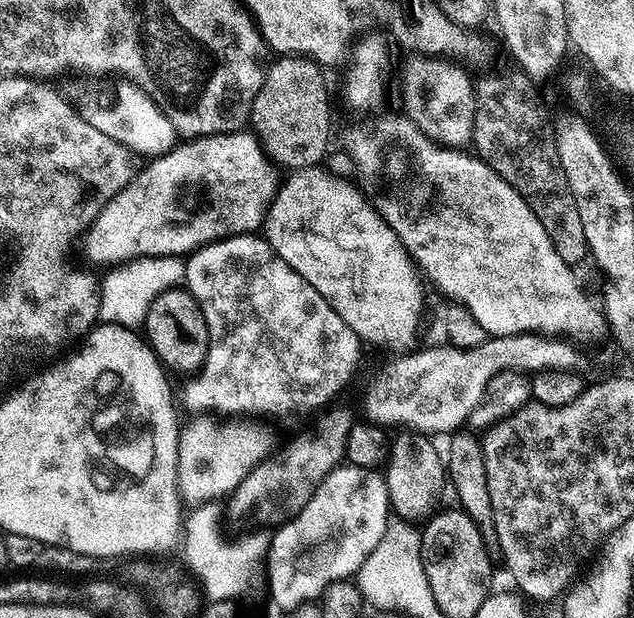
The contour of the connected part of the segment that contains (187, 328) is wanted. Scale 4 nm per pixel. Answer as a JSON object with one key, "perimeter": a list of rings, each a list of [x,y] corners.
{"perimeter":[[[176,285],[161,292],[153,300],[147,318],[141,326],[143,330],[147,329],[147,334],[145,333],[147,345],[168,371],[195,372],[202,366],[204,356],[207,354],[207,325],[204,324],[203,313],[200,312],[197,300],[190,290],[182,285]]]}

